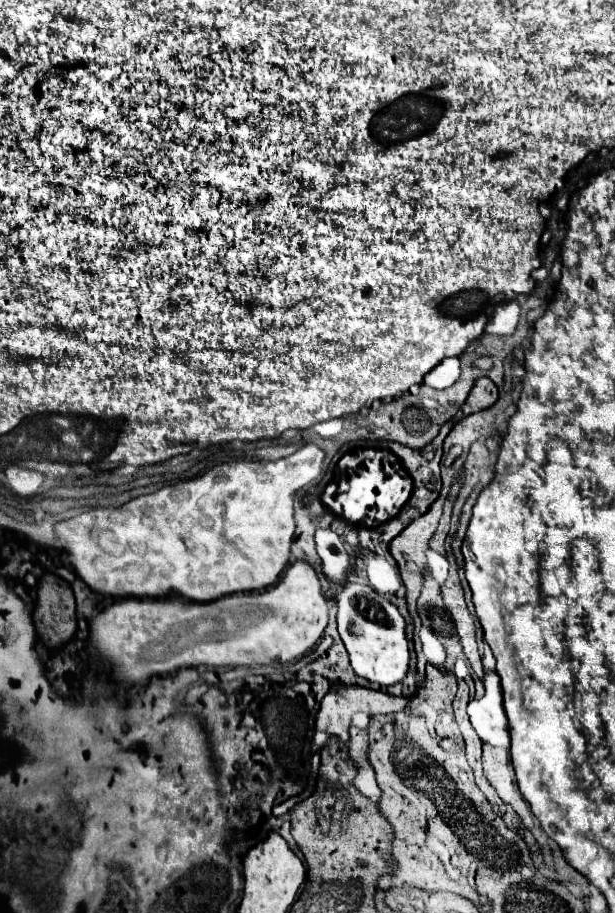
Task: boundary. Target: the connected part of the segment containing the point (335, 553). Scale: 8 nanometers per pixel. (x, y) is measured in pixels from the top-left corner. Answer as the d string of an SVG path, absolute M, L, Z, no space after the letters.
M317 529L315 543L317 543L317 553L323 561L323 571L331 577L333 583L345 581L345 569L349 557L345 553L345 545L341 537L329 529Z

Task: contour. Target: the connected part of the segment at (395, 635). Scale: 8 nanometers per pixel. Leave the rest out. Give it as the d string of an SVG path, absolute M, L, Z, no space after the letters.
M349 581L335 595L335 601L339 607L339 635L349 653L353 671L363 679L385 687L401 683L411 663L411 649L407 639L407 623L399 609L383 595L377 595L373 589Z

